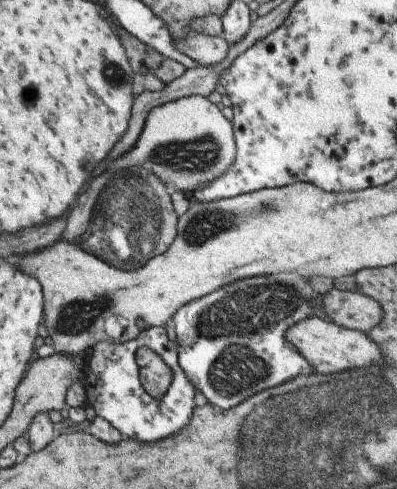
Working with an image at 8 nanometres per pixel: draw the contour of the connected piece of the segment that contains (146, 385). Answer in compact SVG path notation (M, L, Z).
M137 349L139 381L149 396L161 399L172 381L172 371L152 349Z

